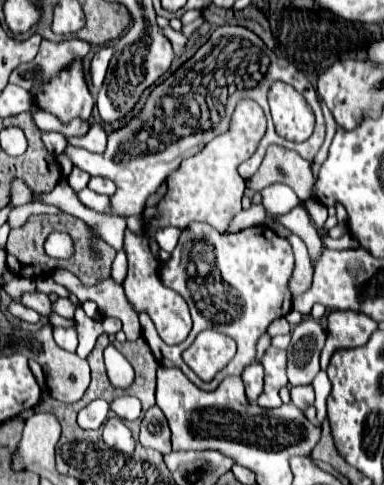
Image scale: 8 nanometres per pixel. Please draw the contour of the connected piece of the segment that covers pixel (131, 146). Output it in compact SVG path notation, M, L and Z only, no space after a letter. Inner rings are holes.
M230 25L218 27L210 35L210 39L196 51L196 55L192 55L186 63L182 63L180 69L174 71L174 75L170 75L168 79L164 79L160 85L152 89L152 93L144 103L144 109L138 115L134 115L124 127L108 135L108 145L104 153L88 153L86 149L80 147L66 147L64 153L72 159L74 165L88 171L90 175L102 175L116 183L116 193L110 197L110 213L120 217L140 215L146 197L154 193L154 189L158 189L158 185L182 163L182 159L192 157L192 153L198 153L210 139L224 133L240 97L242 99L250 97L252 101L256 101L264 109L268 119L268 129L266 135L262 137L262 151L256 151L254 157L246 161L246 173L242 173L244 179L254 175L254 171L264 159L268 145L282 145L286 149L294 149L302 159L312 161L326 135L324 117L318 105L316 91L300 69L286 69L282 67L282 63L276 59L274 53L264 53L264 51L266 45L252 31L244 27L230 27ZM272 81L282 81L292 85L296 91L300 91L306 97L308 105L314 109L316 129L308 141L290 143L274 131L268 99L266 99ZM178 111L180 117L190 117L186 119L190 121L186 123L186 127L190 127L192 131L182 139L172 139L172 123L178 119Z

